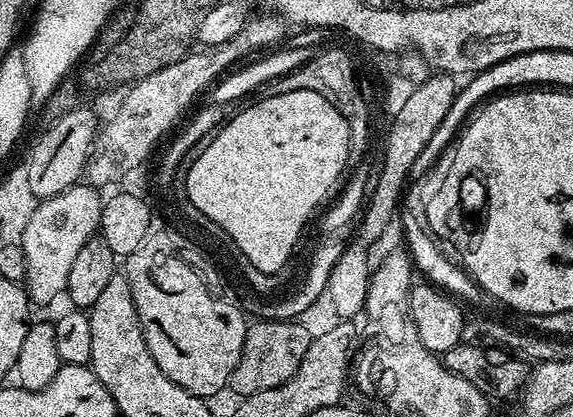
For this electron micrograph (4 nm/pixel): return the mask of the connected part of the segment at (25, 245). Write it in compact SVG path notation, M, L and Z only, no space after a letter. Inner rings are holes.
M78 184L55 197L42 199L34 207L32 216L19 234L25 260L25 286L34 305L47 304L64 293L75 257L100 227L103 200L98 194L92 185Z

